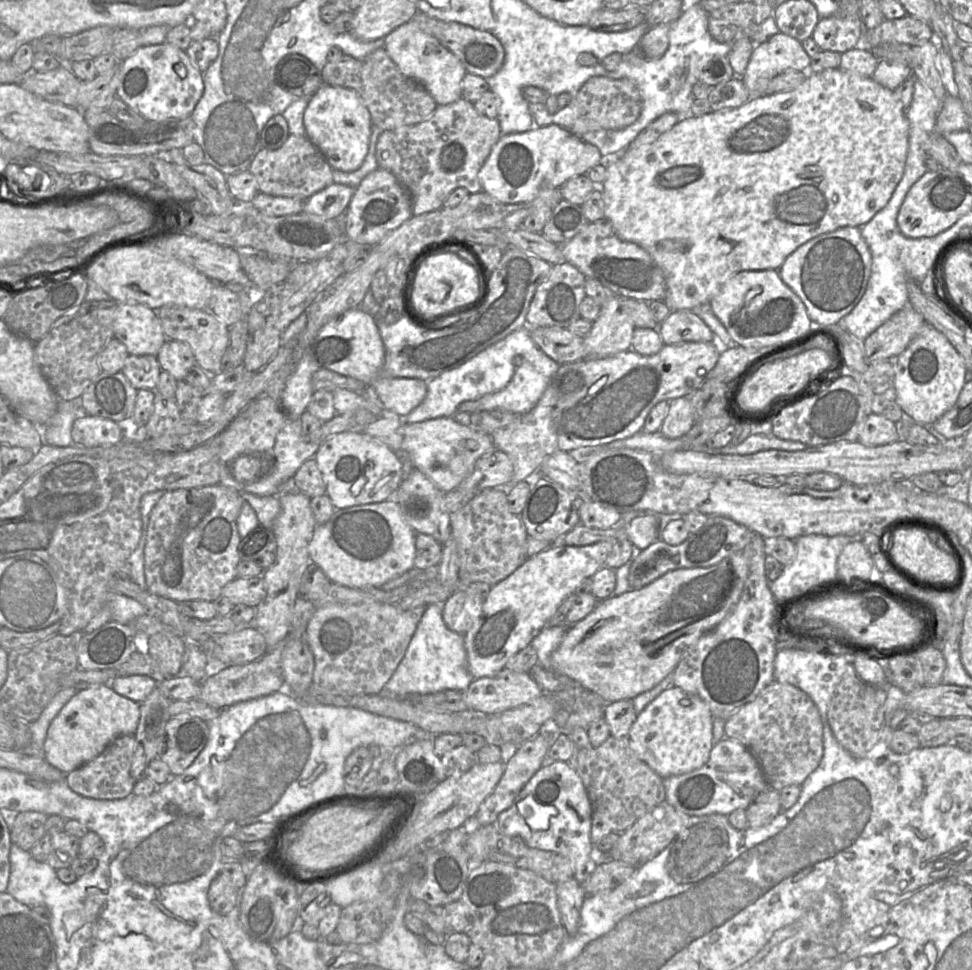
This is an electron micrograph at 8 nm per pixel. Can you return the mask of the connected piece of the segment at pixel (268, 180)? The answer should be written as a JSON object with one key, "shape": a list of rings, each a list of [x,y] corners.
{"shape":[[[290,134],[278,149],[261,149],[248,171],[255,177],[260,193],[307,199],[333,183],[332,169],[307,137]]]}

